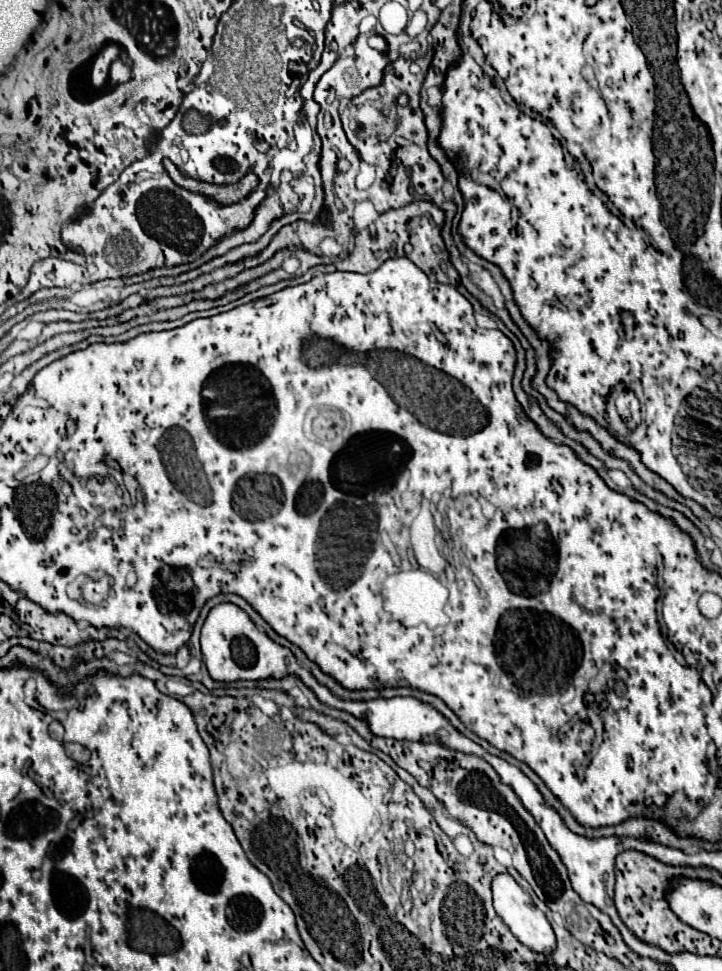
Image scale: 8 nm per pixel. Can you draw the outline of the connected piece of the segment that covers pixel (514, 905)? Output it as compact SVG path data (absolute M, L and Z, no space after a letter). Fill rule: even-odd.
M506 873L496 875L492 881L492 893L494 893L494 909L498 913L498 917L508 925L508 929L514 933L514 937L530 947L530 949L538 949L540 955L550 955L556 949L556 935L552 931L552 925L548 923L546 915L534 907L532 899L522 891L522 887Z

